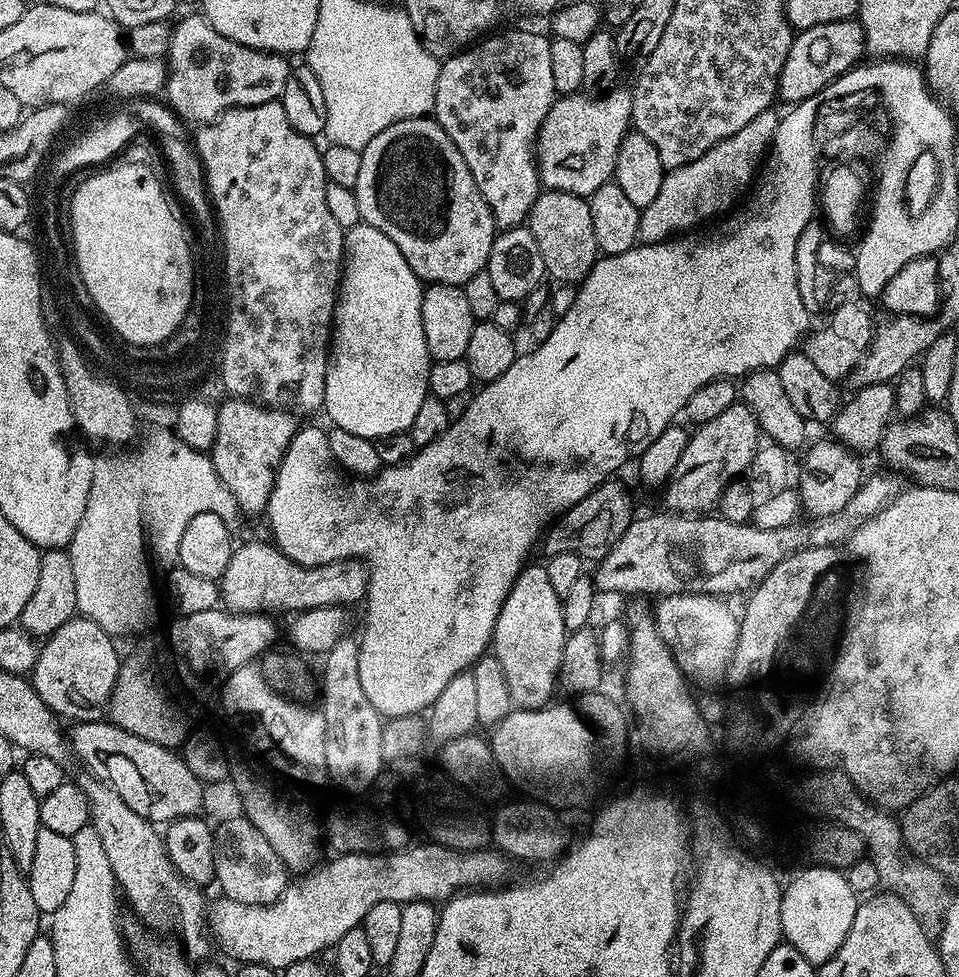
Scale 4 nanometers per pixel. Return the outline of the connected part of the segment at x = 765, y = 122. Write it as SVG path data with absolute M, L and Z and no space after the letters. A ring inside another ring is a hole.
M769 110L758 114L758 118L754 118L754 122L746 122L738 134L730 134L730 138L710 146L702 158L665 171L658 198L641 211L640 240L645 244L663 244L665 240L695 229L692 227L699 220L712 220L728 207L731 209L737 203L735 200L751 189L758 169L772 147L772 139L780 125L780 116L774 113Z

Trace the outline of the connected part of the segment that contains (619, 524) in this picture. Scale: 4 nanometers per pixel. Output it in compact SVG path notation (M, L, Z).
M613 478L605 484L599 484L590 494L586 494L586 498L582 498L582 502L567 508L548 525L542 537L545 557L554 554L574 554L579 556L581 561L598 562L615 546L618 538L626 534L634 519L632 496L618 481L619 479Z

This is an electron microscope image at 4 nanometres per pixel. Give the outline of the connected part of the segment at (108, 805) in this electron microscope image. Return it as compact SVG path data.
M87 770L81 773L80 777L75 777L74 783L80 787L82 794L86 794L90 805L90 822L94 830L98 830L100 841L110 858L110 866L114 866L114 878L123 897L125 894L142 920L140 922L149 929L173 928L180 935L179 943L189 961L207 961L210 940L206 935L206 903L200 893L203 891L178 874L166 854L164 838L157 825L142 818L142 814L134 814L134 810L122 802L118 790Z

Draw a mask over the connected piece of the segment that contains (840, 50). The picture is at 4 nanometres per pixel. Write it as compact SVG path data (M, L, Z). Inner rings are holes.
M859 19L839 20L838 22L822 22L809 28L801 28L793 35L790 54L786 54L786 63L782 65L782 74L776 87L779 99L785 100L785 105L800 104L806 98L818 94L832 80L838 80L842 74L865 59L864 56L864 28Z

